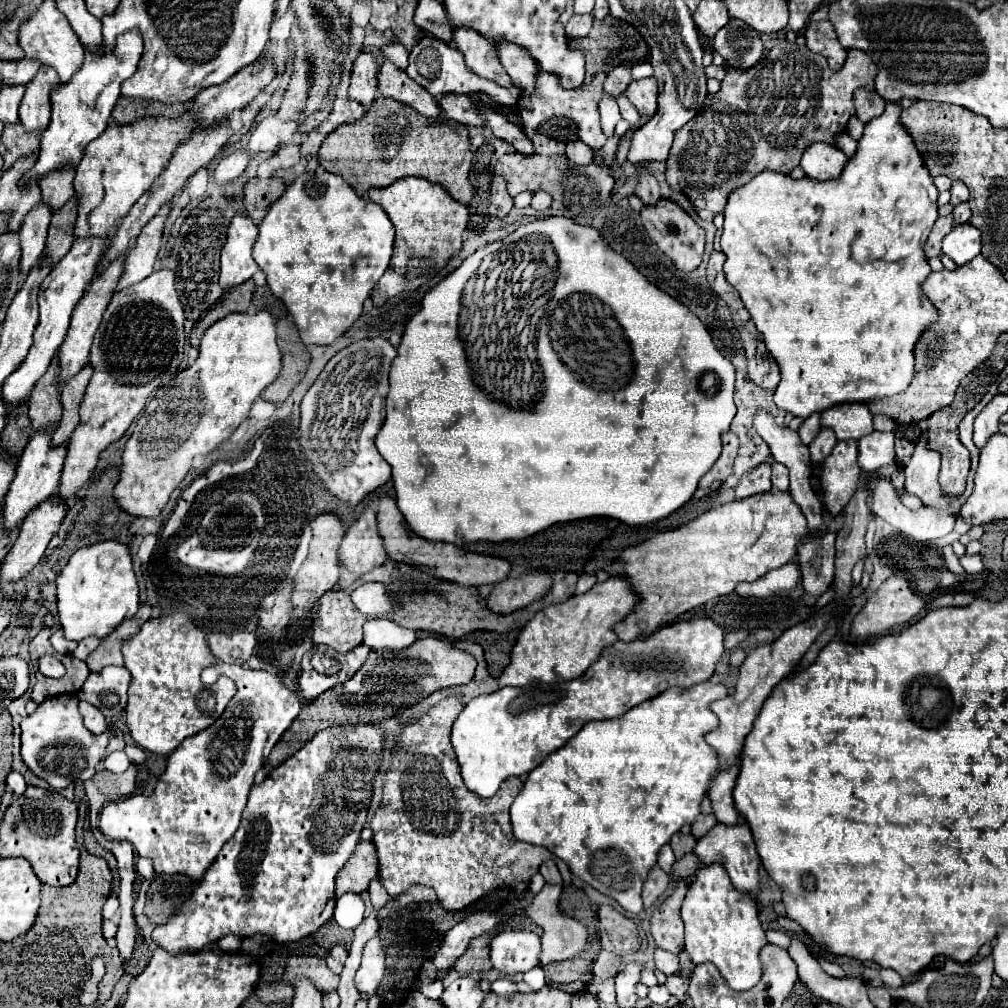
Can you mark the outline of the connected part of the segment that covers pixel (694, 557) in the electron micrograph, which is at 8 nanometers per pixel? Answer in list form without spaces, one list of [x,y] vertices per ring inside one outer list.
[[[773,487],[767,493],[713,507],[683,527],[627,547],[619,559],[627,563],[625,575],[641,593],[641,603],[625,621],[617,623],[619,639],[631,643],[647,637],[681,613],[731,593],[737,583],[757,581],[767,571],[783,567],[797,557],[797,545],[805,535],[809,535],[809,527],[801,507],[789,491]]]

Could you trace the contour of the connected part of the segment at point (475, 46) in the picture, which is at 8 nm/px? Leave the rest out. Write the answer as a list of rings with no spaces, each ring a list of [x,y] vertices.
[[[453,27],[453,43],[465,55],[467,67],[501,87],[511,87],[513,79],[501,67],[495,45],[469,27]]]

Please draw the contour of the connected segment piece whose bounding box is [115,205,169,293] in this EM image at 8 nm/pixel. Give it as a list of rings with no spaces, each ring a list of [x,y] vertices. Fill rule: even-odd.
[[[169,205],[161,207],[161,211],[143,227],[135,245],[127,251],[123,275],[117,281],[115,293],[119,293],[125,287],[131,287],[135,283],[141,283],[147,275],[153,273],[155,257],[161,247],[161,233],[163,233],[163,223],[165,223],[167,213],[169,213]]]

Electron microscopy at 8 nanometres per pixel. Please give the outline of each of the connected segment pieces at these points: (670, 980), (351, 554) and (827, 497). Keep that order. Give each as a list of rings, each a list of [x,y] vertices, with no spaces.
[[[675,973],[675,975],[667,975],[667,981],[665,981],[665,987],[671,995],[675,995],[679,1001],[685,1001],[687,997],[687,985],[683,983],[683,979]]]
[[[365,507],[355,523],[351,523],[339,547],[341,563],[357,575],[363,575],[387,561],[383,537],[377,529],[377,513]]]
[[[839,441],[833,447],[833,453],[823,463],[821,473],[823,503],[827,511],[835,515],[849,503],[861,479],[857,455],[859,455],[857,441]]]

